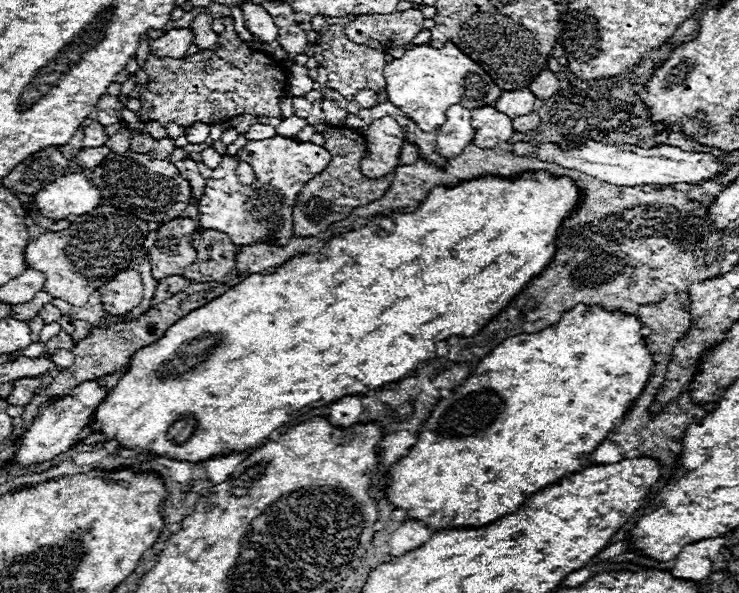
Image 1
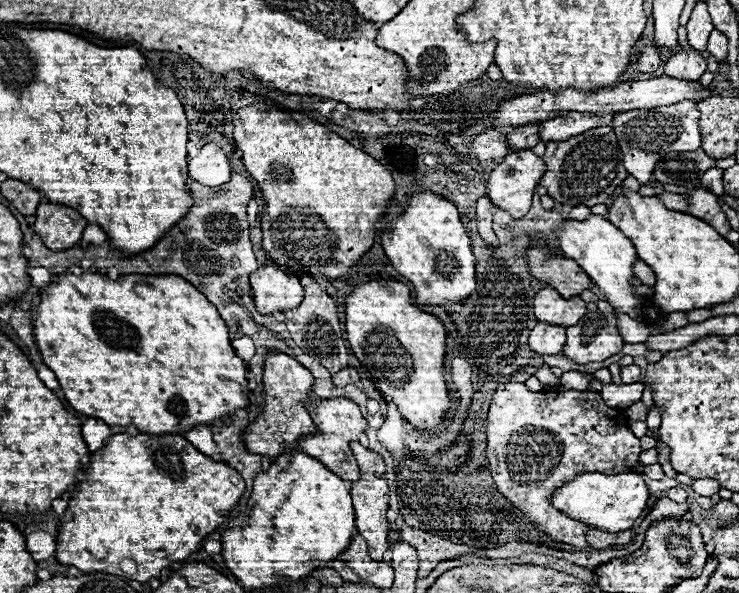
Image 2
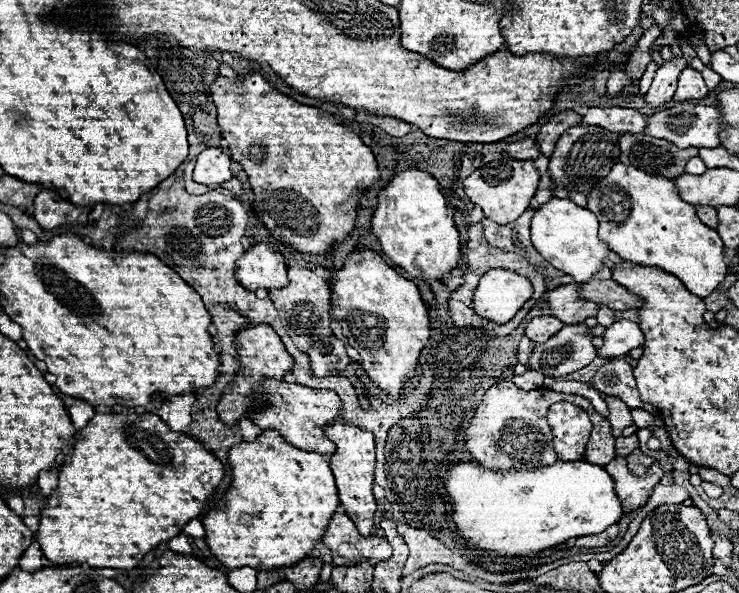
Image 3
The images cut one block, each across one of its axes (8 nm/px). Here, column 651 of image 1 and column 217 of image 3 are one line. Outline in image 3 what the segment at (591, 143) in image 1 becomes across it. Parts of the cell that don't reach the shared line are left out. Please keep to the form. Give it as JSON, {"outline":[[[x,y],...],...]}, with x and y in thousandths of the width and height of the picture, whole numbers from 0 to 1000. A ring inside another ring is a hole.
{"outline":[[[279,250],[265,266],[263,283],[263,307],[279,310],[279,314],[295,314],[314,300],[311,290],[311,263],[306,263],[298,250]]]}

